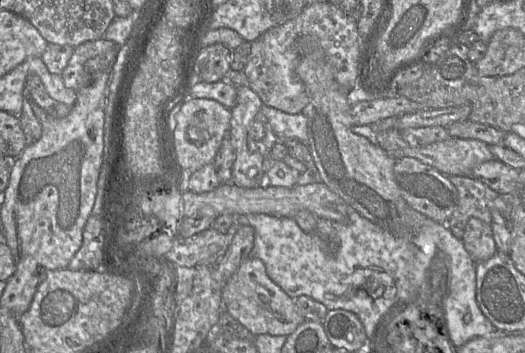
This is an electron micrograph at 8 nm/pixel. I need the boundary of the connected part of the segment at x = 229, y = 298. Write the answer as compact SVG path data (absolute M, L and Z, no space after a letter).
M250 256L244 260L221 292L225 310L255 336L288 336L305 321L294 299L268 276L265 264L259 258Z

